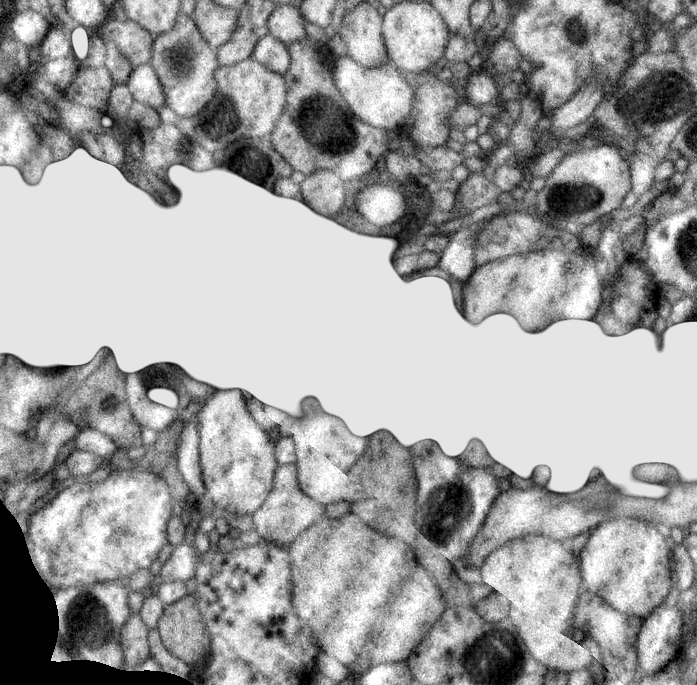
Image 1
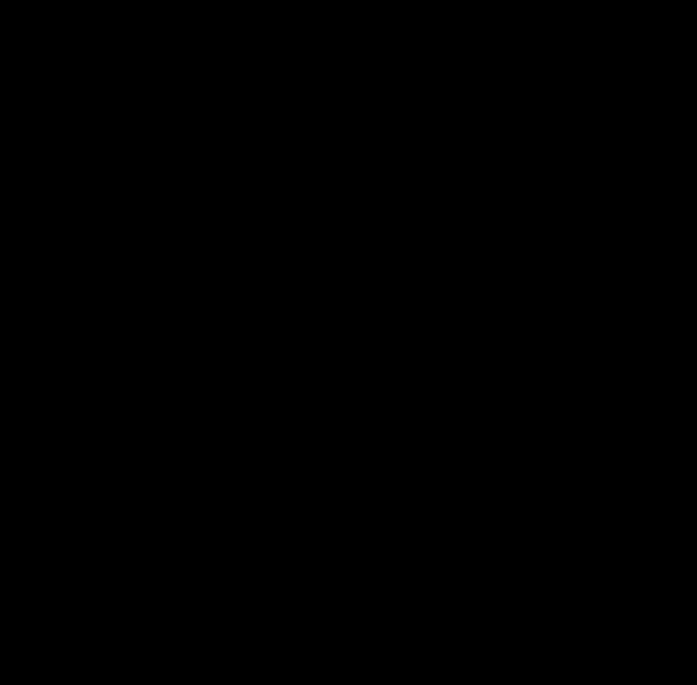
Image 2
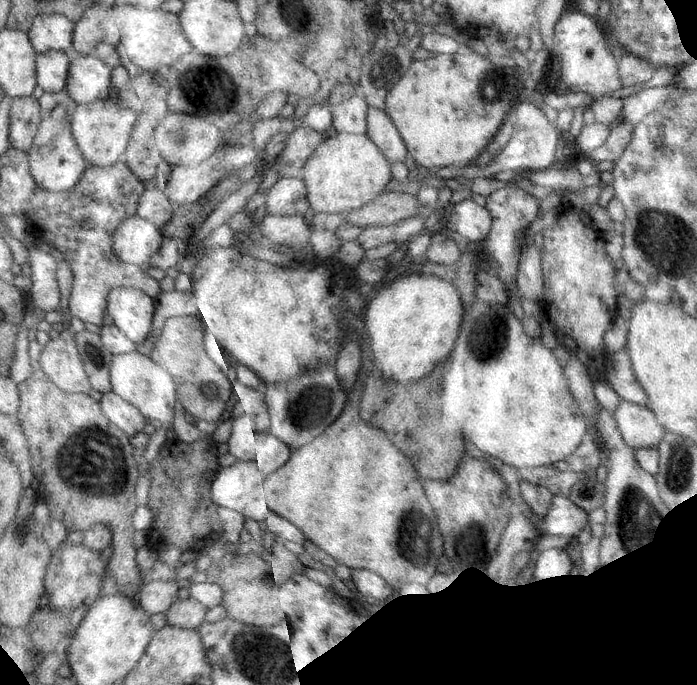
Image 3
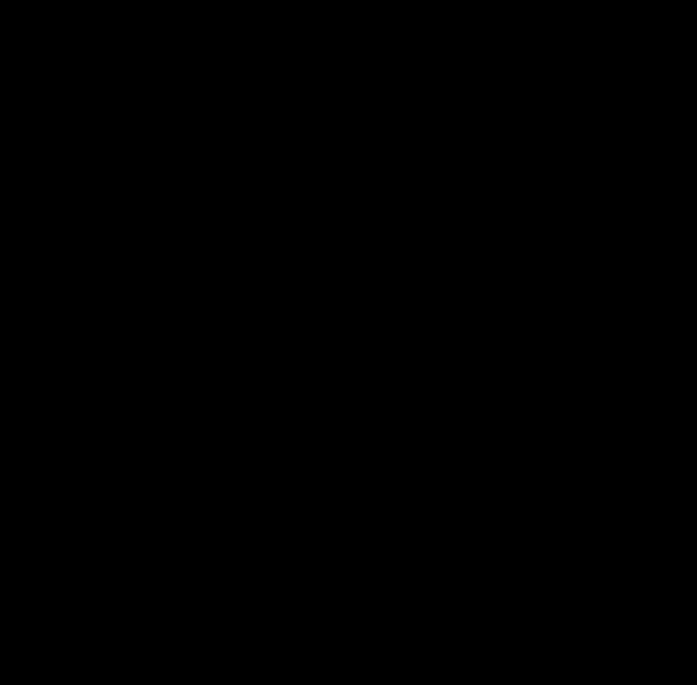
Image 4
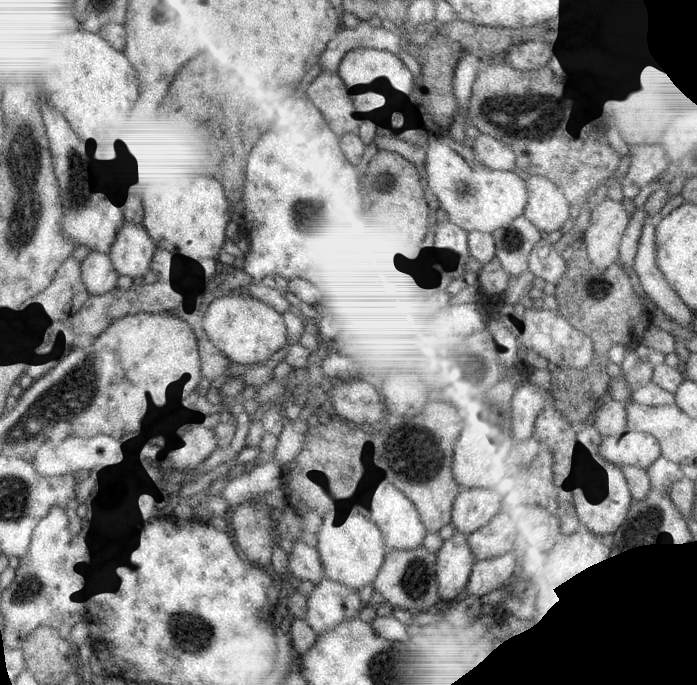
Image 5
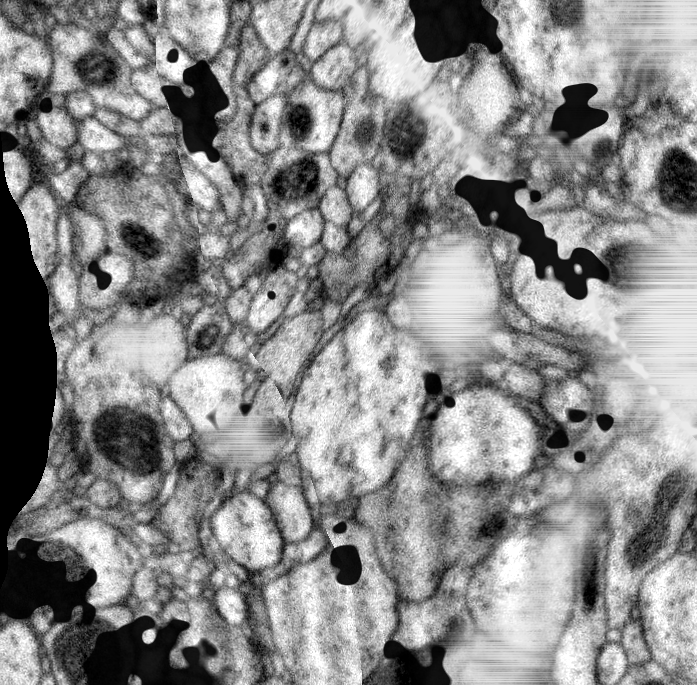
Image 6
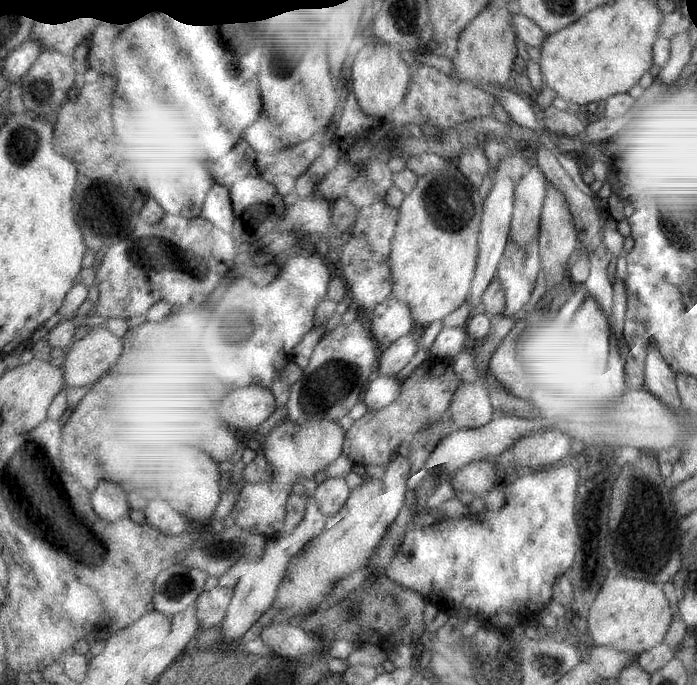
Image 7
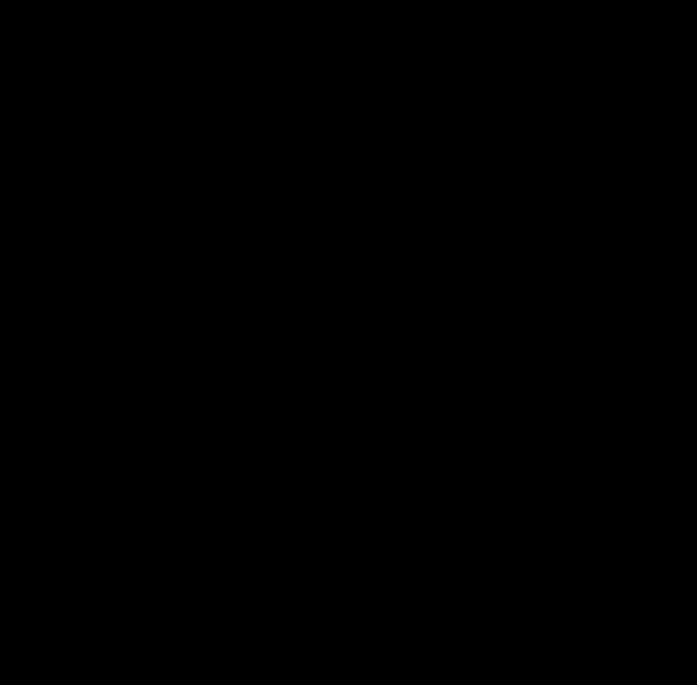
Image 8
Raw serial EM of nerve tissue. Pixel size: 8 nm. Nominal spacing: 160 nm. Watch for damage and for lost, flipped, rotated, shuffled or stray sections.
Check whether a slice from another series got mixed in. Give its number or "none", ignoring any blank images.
7

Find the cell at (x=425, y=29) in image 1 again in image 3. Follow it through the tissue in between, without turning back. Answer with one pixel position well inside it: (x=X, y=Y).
(x=213, y=23)

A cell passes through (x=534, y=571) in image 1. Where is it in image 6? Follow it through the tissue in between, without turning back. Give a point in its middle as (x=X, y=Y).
(x=520, y=591)

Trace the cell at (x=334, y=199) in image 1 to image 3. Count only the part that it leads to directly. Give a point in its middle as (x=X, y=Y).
(x=184, y=142)

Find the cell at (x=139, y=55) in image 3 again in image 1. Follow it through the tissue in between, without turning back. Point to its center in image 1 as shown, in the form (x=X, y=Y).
(x=379, y=96)

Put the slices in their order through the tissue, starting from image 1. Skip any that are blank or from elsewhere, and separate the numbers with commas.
1, 5, 6, 3

